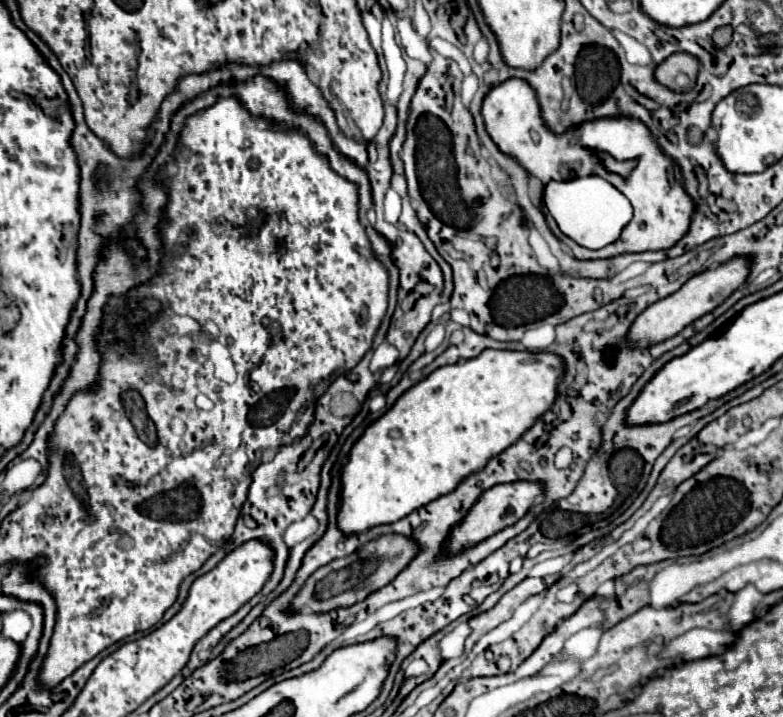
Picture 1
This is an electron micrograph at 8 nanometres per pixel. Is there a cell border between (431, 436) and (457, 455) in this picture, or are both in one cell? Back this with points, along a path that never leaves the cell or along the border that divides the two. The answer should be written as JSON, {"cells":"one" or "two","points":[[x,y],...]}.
{"cells":"one","points":[[444,445]]}

